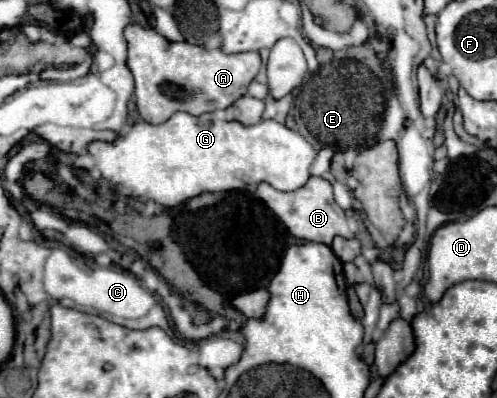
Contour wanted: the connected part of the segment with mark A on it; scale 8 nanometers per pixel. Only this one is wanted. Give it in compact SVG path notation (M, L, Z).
M128 25L124 37L128 41L128 67L136 79L134 99L140 117L148 123L164 123L178 111L202 115L226 109L246 93L260 69L260 55L254 51L226 55L220 49L208 51L186 41L170 43L154 29L140 25Z

